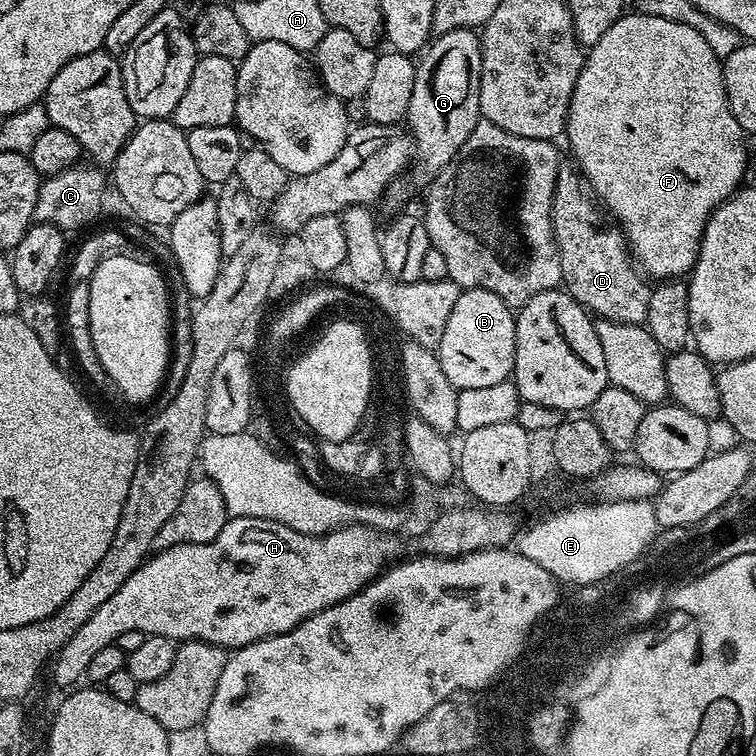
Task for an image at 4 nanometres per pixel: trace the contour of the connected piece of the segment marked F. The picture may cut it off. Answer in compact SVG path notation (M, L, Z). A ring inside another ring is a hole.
M641 14L633 15L621 16L618 22L614 22L614 26L610 26L610 30L606 30L606 34L602 34L602 38L598 38L598 42L592 48L587 49L582 74L578 74L578 82L574 86L574 94L570 98L566 141L568 140L568 148L572 151L573 158L577 160L575 163L578 165L580 175L584 177L587 187L594 193L595 199L609 213L612 211L616 215L617 221L615 220L615 223L624 233L625 241L635 263L649 277L680 278L691 273L693 266L696 265L702 234L710 214L723 200L733 196L737 188L745 183L744 171L748 168L748 148L744 145L746 134L738 126L738 118L734 118L728 105L724 89L724 64L714 54L714 51L710 50L710 45L702 34L688 25L683 25L682 22L667 21L666 18Z

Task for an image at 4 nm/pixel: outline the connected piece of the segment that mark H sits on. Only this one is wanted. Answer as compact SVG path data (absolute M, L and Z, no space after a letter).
M233 516L226 522L226 526L222 526L222 530L218 530L218 538L214 538L210 542L179 544L159 549L155 554L149 555L148 559L138 566L138 570L134 570L134 574L130 574L130 578L126 578L126 582L122 582L122 586L118 586L116 593L111 598L106 598L106 602L102 602L102 606L98 606L98 610L94 610L94 614L90 614L88 621L82 622L82 627L74 634L74 638L70 638L70 642L61 646L50 664L52 680L58 687L64 688L63 690L79 685L85 679L84 671L86 666L90 666L94 654L98 654L98 650L102 650L102 646L116 643L117 638L126 630L142 630L145 636L161 636L177 642L201 640L207 644L216 644L225 650L244 648L247 644L253 644L259 640L270 640L273 636L288 632L294 626L298 626L314 613L326 610L330 606L350 598L358 590L365 588L371 580L375 580L385 568L393 562L399 561L401 556L400 540L396 534L381 532L379 528L371 528L368 524L346 524L343 528L333 528L331 532L325 532L323 536L307 536L298 530L290 530L290 526L266 518Z

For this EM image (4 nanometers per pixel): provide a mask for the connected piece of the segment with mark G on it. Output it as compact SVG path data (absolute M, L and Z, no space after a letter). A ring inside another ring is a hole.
M459 28L439 33L423 49L414 74L414 90L410 93L406 117L406 128L414 145L414 159L406 172L408 180L397 178L384 192L382 205L386 211L392 212L388 214L399 213L415 188L423 189L431 184L432 179L448 165L450 158L458 154L462 142L470 138L474 126L480 123L478 94L481 74L480 38L473 29Z

